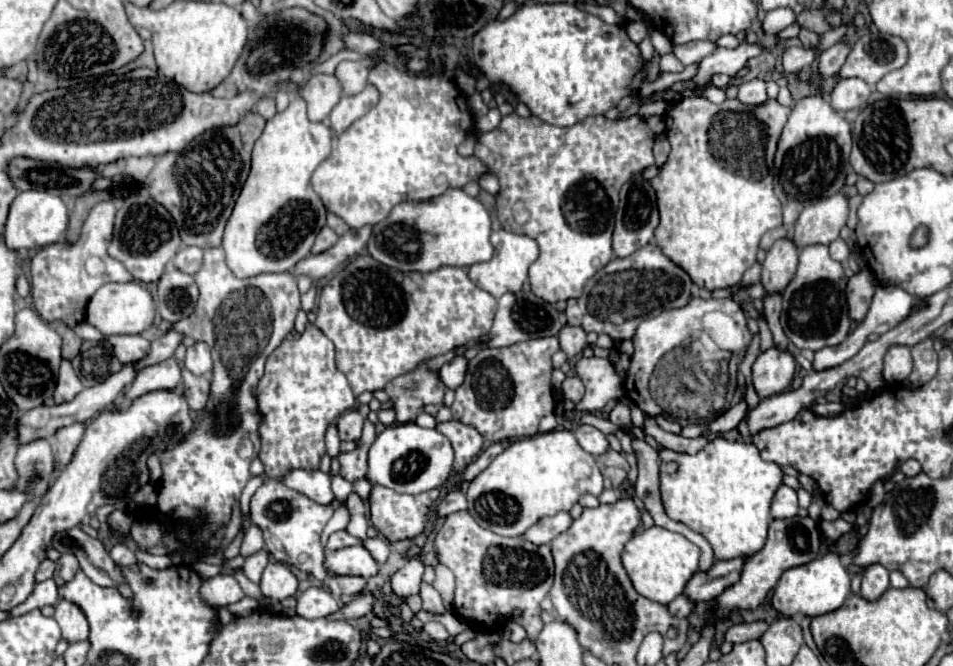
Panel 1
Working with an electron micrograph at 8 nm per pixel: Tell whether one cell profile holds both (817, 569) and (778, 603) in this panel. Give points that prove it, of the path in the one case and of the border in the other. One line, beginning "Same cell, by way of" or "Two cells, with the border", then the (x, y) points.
Same cell, by way of (819, 580), (785, 608)

